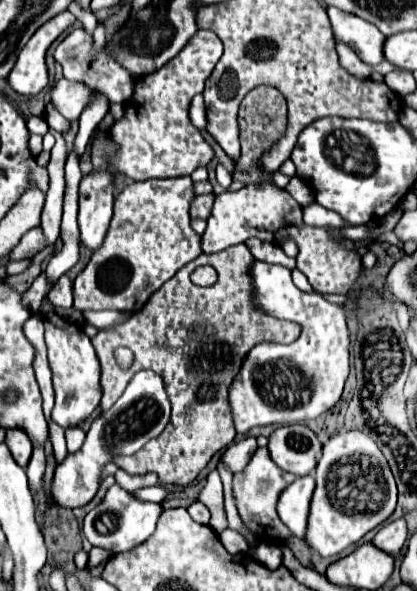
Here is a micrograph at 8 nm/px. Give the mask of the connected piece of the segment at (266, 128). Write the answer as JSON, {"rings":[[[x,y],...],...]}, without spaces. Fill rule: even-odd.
{"rings":[[[256,87],[244,97],[244,101],[240,105],[240,113],[238,113],[238,123],[240,123],[242,153],[234,165],[234,175],[232,175],[234,181],[240,181],[244,187],[262,185],[262,183],[274,185],[274,181],[272,181],[274,173],[260,167],[260,159],[262,159],[260,155],[266,155],[270,151],[270,147],[286,131],[286,99],[274,87]]]}

